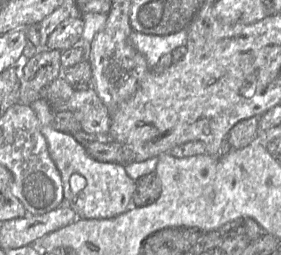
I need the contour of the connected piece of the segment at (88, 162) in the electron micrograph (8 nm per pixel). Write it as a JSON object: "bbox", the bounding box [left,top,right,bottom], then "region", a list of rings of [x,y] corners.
{"bbox":[30,98,135,219],"region":[[[39,98],[33,101],[30,106],[37,115],[50,156],[61,175],[64,191],[62,205],[72,208],[80,219],[112,218],[129,209],[132,206],[135,182],[126,173],[124,165],[101,162],[92,158],[72,134],[54,129],[52,127],[54,110],[47,100]]]}

